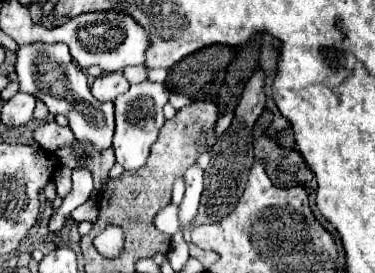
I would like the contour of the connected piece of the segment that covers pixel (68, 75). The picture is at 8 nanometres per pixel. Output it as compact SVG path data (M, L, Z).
M31 44L19 46L17 52L17 76L23 92L41 98L51 114L63 114L69 120L69 128L73 130L79 142L91 144L97 152L111 148L113 132L115 132L115 112L111 102L97 102L87 86L87 74L73 62L69 56L69 48L65 44Z

